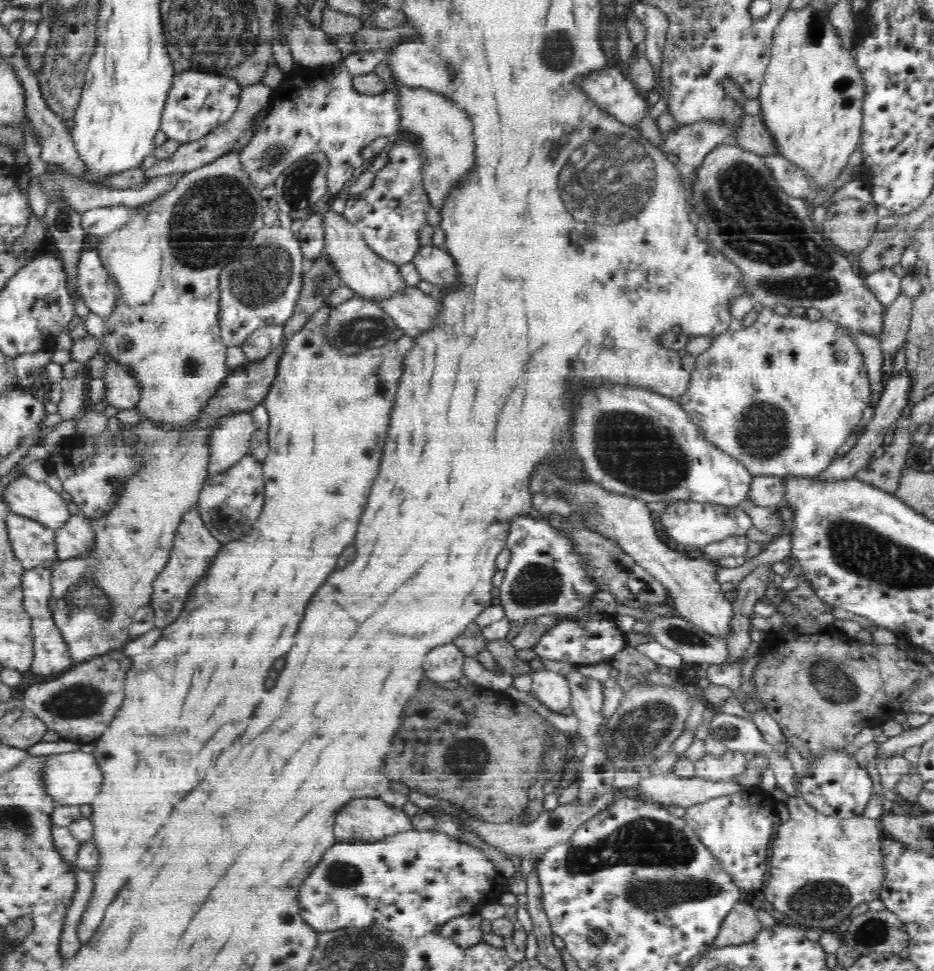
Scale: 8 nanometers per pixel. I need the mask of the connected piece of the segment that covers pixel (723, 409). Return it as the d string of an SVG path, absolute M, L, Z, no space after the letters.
M763 306L757 317L758 319L752 326L743 326L739 330L726 331L724 334L712 338L710 348L704 354L696 357L695 368L690 373L688 388L678 397L678 401L684 412L692 419L692 422L703 432L705 439L718 450L724 451L730 458L742 464L753 477L771 476L784 480L794 477L816 479L826 467L833 463L838 450L848 440L853 428L860 422L862 412L869 406L869 374L861 348L848 329L842 328L825 318L812 321L806 315L792 316L790 313L778 315L770 306Z

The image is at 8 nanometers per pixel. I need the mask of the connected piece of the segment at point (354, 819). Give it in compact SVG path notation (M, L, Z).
M363 797L342 804L336 814L334 832L337 840L378 840L388 834L412 829L410 819L402 808L386 804L380 797Z

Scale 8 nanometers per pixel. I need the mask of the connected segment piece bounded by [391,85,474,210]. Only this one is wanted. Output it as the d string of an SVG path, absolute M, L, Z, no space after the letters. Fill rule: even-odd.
M405 85L391 90L396 95L399 117L396 138L405 138L420 147L423 188L427 191L429 202L440 210L446 191L462 181L474 164L474 137L470 120L435 91Z

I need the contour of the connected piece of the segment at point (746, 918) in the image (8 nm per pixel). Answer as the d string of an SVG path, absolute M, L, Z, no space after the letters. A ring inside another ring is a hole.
M736 903L734 908L722 920L718 934L711 943L716 948L738 945L756 936L761 923L756 916L756 906Z

